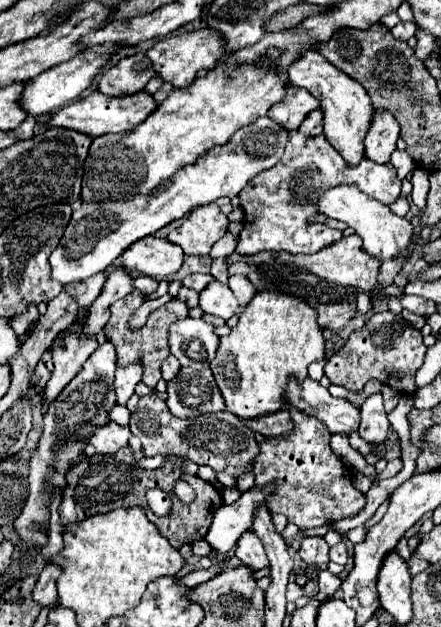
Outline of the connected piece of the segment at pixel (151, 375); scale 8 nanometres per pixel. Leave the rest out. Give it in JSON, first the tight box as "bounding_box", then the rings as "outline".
{"bounding_box":[106,292,188,388],"outline":[[[130,292],[128,296],[124,296],[124,300],[118,300],[116,304],[112,304],[110,312],[110,320],[106,324],[106,338],[116,346],[116,354],[118,354],[118,366],[128,366],[132,364],[134,360],[140,360],[142,362],[142,368],[144,368],[144,376],[142,376],[142,382],[150,388],[156,386],[156,382],[162,378],[160,374],[160,364],[166,360],[166,356],[170,354],[170,348],[168,348],[168,328],[172,322],[176,320],[182,320],[188,316],[188,306],[180,300],[170,300],[168,304],[160,306],[158,310],[154,310],[146,322],[146,326],[142,330],[136,330],[136,332],[130,332],[128,330],[128,318],[130,314],[144,302],[144,294],[140,292]]]}

